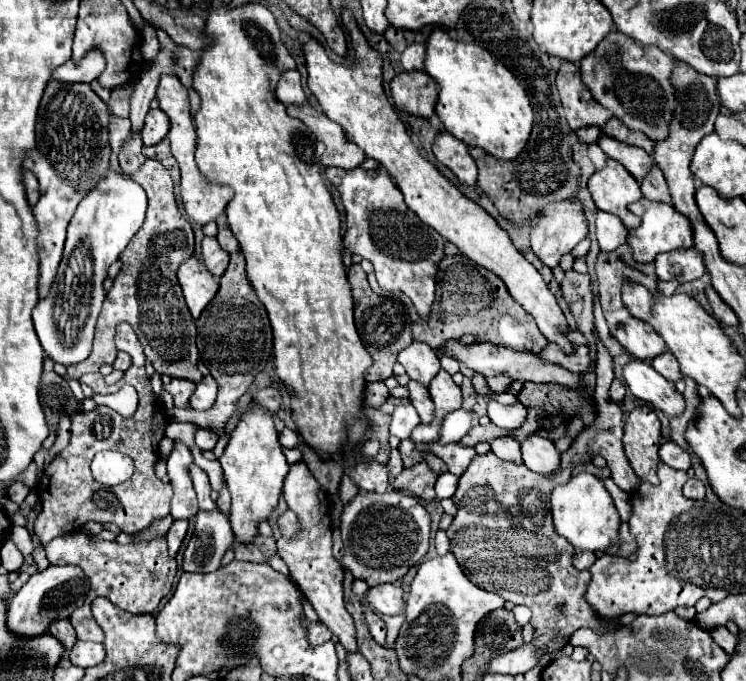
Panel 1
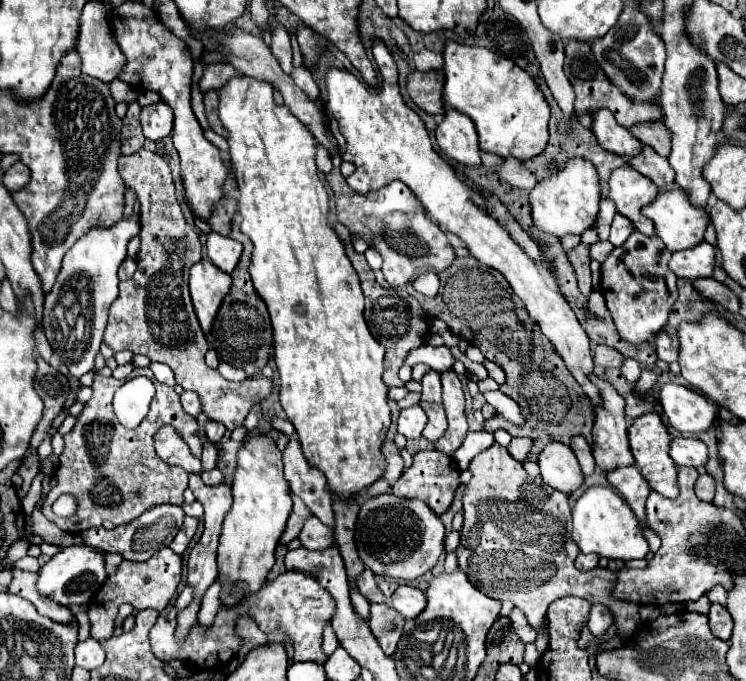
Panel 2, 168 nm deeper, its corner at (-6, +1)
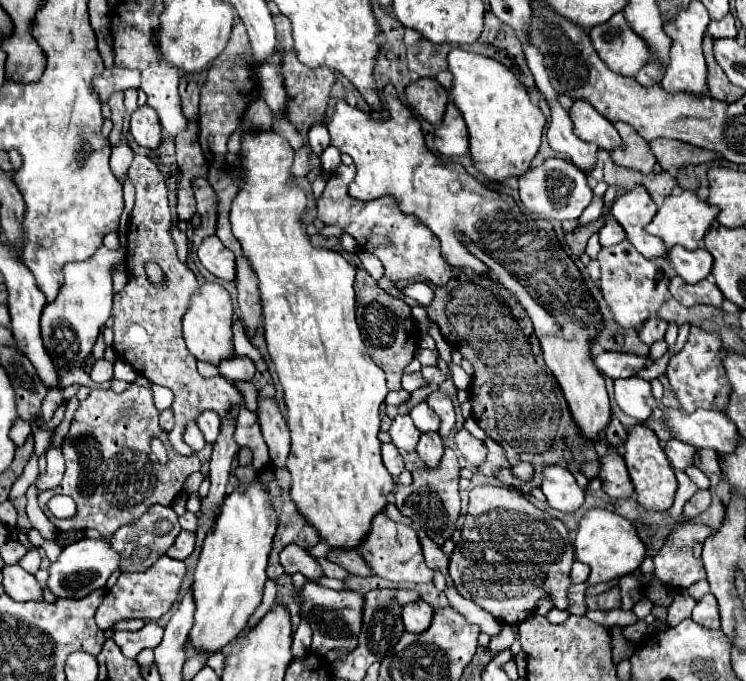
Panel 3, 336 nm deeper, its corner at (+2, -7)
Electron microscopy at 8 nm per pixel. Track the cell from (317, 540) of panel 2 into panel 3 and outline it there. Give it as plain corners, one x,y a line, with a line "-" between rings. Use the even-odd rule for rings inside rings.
331,548
331,552
327,554
329,562
335,562
339,566
343,566
347,572
355,574
355,576
369,576
371,570
369,566
363,562
361,554
353,548

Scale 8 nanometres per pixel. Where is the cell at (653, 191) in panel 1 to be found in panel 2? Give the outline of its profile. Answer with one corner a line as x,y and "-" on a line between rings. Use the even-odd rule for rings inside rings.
643,144
643,150
639,156
631,156
629,164
639,170
643,176
653,180
659,188
665,188
673,182
673,168
667,158
659,156
651,146

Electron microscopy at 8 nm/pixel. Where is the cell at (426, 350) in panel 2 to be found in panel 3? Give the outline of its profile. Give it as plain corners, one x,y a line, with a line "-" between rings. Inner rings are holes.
419,348
415,358
421,362
421,366
437,366
439,354
435,350
423,350
423,348

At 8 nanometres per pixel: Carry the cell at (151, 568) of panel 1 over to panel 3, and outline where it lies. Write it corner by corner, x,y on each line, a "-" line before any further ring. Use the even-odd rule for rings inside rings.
161,556
161,560
157,560
145,572
121,574
117,584
105,594
101,606
97,608
97,614
95,614
97,626
101,630
107,630
115,622
125,620
125,618
143,618
143,620
161,618
177,600
177,592
179,592
183,576
185,576
185,564
181,560
173,560
169,556

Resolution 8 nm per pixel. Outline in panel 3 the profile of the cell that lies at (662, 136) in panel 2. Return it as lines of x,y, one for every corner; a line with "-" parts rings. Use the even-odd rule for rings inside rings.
657,138
651,140
649,146
653,148
653,154
663,170
673,170
673,168
683,168
685,164
701,164
701,162
711,162
717,160
719,154
707,152
703,148
697,148
693,144
681,142
681,140
669,140
669,138

